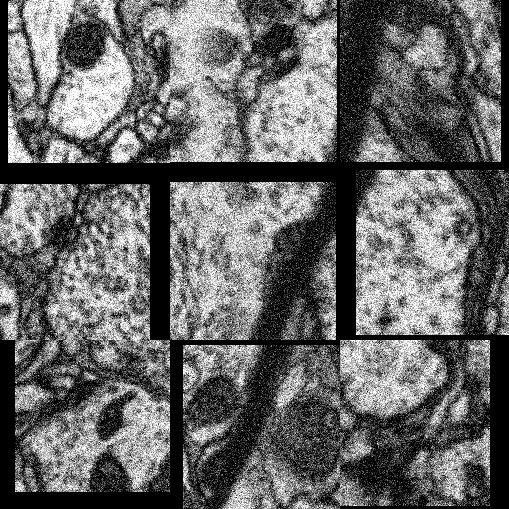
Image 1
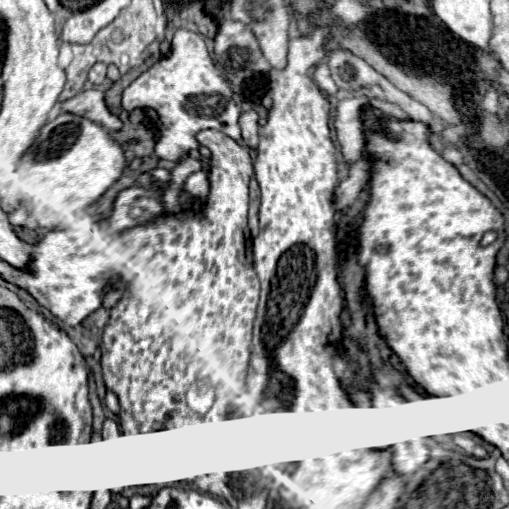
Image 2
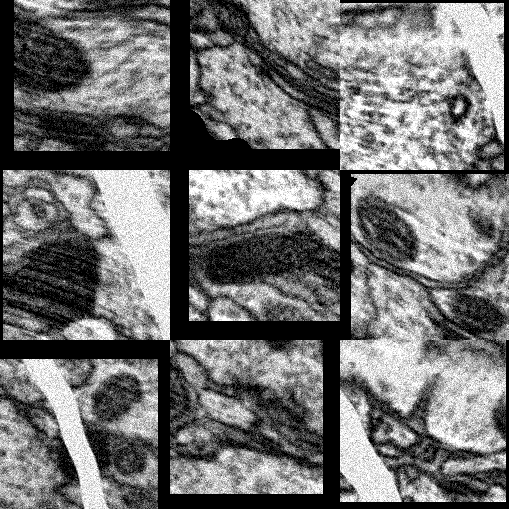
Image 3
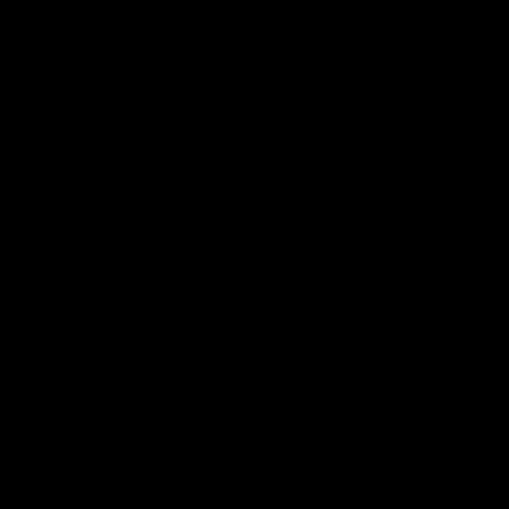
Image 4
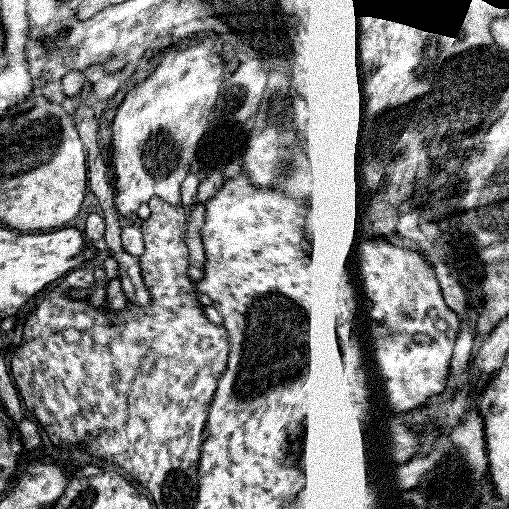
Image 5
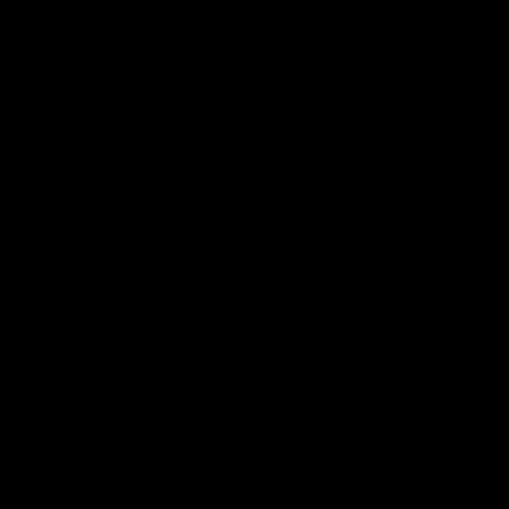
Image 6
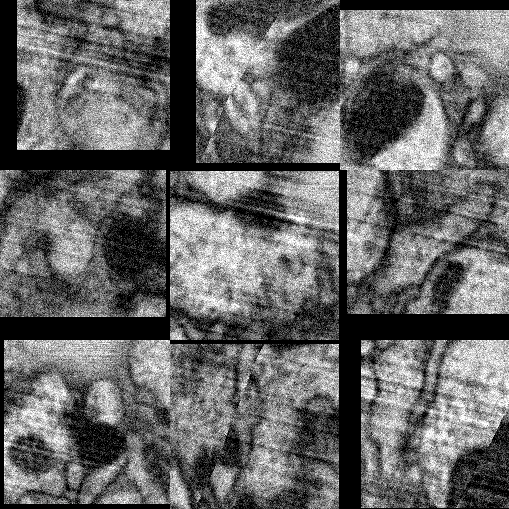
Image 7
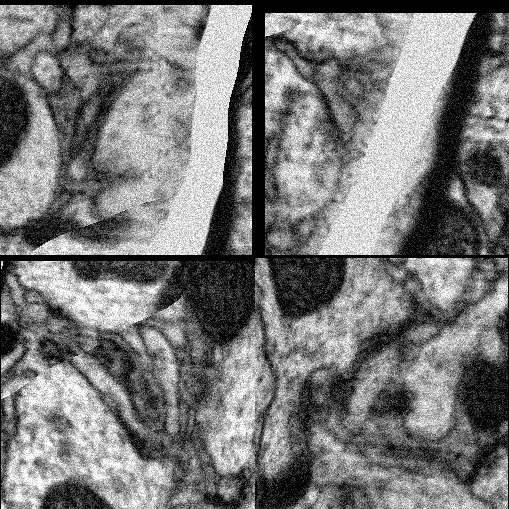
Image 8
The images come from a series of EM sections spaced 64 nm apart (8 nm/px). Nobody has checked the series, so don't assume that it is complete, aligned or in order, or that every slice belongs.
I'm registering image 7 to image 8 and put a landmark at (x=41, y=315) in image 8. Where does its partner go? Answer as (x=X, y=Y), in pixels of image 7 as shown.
(x=148, y=419)

